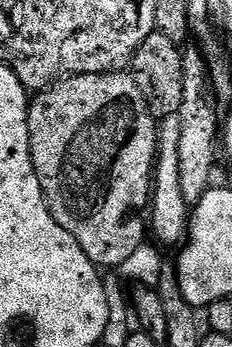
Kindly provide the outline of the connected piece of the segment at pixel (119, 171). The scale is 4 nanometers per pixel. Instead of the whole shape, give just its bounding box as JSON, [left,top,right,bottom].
[29,70,158,269]

